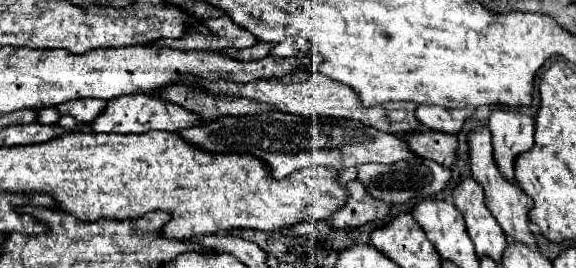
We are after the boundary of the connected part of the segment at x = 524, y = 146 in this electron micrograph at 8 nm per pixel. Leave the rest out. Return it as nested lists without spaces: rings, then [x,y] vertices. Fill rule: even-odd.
[[[495,109],[489,117],[489,129],[493,135],[495,161],[509,181],[513,179],[513,161],[519,153],[533,147],[535,121],[531,115],[513,109]]]

